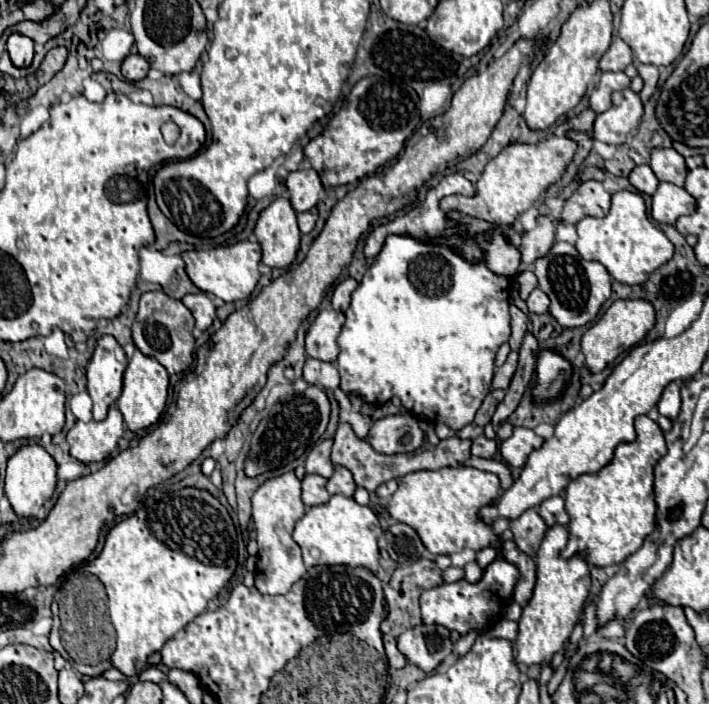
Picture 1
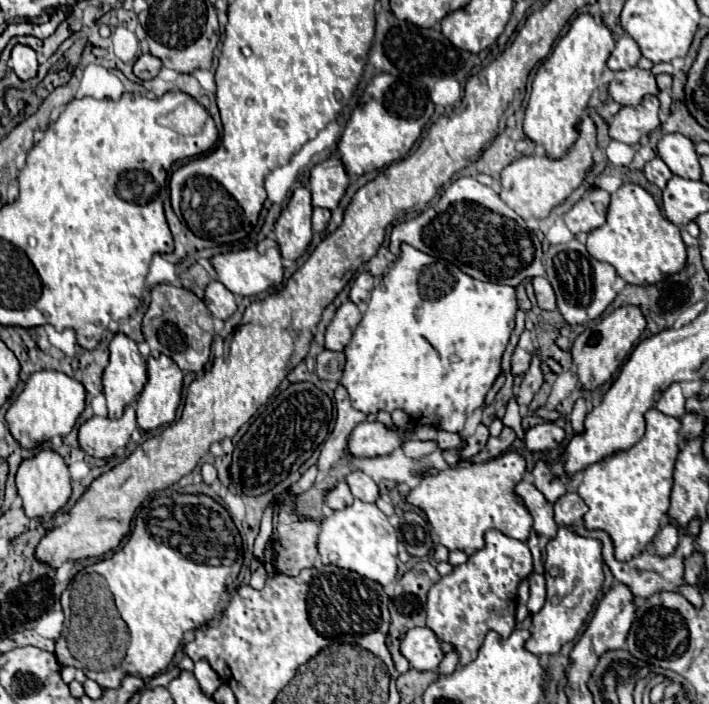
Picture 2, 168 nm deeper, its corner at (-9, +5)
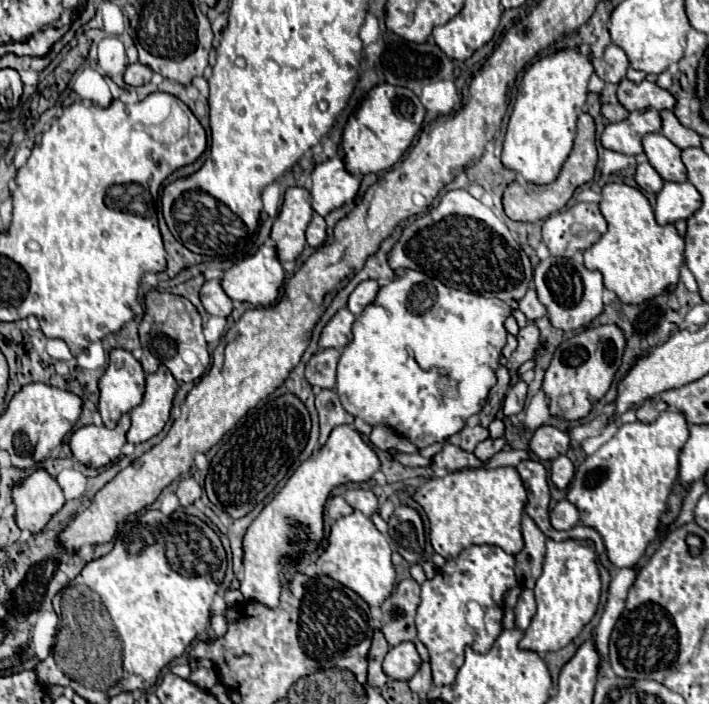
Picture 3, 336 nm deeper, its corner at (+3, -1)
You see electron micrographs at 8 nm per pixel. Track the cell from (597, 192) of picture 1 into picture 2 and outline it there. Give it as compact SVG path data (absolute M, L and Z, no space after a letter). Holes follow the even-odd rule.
M592 190L578 200L570 212L564 214L564 222L572 234L588 234L606 222L610 194L604 190Z

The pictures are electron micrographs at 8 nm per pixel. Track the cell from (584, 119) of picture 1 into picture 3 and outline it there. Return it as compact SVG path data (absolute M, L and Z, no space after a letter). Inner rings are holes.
M602 104L602 116L608 120L608 122L620 122L628 116L628 110L620 104Z

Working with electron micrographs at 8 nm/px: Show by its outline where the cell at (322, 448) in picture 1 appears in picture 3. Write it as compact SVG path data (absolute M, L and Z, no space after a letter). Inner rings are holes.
M322 390L316 396L316 410L320 416L320 448L328 440L330 432L340 424L352 424L354 418L344 412L334 390Z

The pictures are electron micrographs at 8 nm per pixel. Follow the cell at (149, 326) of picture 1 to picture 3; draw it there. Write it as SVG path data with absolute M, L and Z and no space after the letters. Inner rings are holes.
M150 290L146 294L146 314L138 326L138 334L142 346L140 364L146 374L156 372L160 364L164 364L178 382L196 382L204 374L210 356L202 334L200 314L190 300L170 292Z

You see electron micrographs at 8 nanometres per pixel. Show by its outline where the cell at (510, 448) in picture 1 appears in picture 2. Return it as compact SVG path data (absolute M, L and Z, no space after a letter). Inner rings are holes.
M544 422L526 430L524 444L532 452L544 452L558 448L564 442L564 438L566 438L566 430L562 426L558 426L556 422Z

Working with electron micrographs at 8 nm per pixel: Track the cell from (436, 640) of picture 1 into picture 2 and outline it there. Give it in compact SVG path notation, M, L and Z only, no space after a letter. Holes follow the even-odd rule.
M412 628L406 632L400 644L402 656L414 670L436 670L444 658L440 642L430 628Z

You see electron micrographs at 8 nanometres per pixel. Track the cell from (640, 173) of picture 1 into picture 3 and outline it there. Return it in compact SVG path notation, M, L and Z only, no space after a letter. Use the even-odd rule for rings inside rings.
M648 162L638 164L634 180L636 180L636 184L638 184L644 192L648 192L648 194L656 194L656 192L662 188L662 184L664 184L664 180L660 178L660 174L658 174Z

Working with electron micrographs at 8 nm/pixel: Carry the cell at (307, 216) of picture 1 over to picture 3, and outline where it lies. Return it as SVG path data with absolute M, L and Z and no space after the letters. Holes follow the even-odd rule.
M320 214L312 216L312 222L306 228L306 240L314 248L324 244L324 240L326 240L326 222L324 222L324 218Z

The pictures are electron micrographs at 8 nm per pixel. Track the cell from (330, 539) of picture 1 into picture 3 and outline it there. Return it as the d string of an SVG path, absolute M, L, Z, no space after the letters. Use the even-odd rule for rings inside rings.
M354 510L352 514L342 516L332 524L328 546L318 556L316 566L320 574L326 574L336 582L352 588L370 606L380 606L390 596L396 578L394 566L390 562L390 552L392 550L390 550L388 536L380 534L368 516Z

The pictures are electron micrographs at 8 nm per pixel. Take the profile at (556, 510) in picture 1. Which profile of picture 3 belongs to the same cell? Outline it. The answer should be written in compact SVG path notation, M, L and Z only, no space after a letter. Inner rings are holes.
M560 500L550 512L550 524L556 530L570 530L578 520L578 510L568 500Z

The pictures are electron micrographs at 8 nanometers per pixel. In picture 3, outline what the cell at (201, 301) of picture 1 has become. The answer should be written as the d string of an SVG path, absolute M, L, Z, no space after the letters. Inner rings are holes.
M208 280L204 282L200 290L200 300L210 316L228 316L232 312L232 300L224 294L220 280Z

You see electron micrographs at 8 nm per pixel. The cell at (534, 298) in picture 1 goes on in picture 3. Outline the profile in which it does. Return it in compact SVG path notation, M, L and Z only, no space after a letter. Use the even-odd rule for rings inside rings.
M528 288L528 292L526 292L524 298L520 300L520 310L526 314L526 318L528 318L530 322L546 316L546 308L540 304L538 294L536 294L534 288Z

